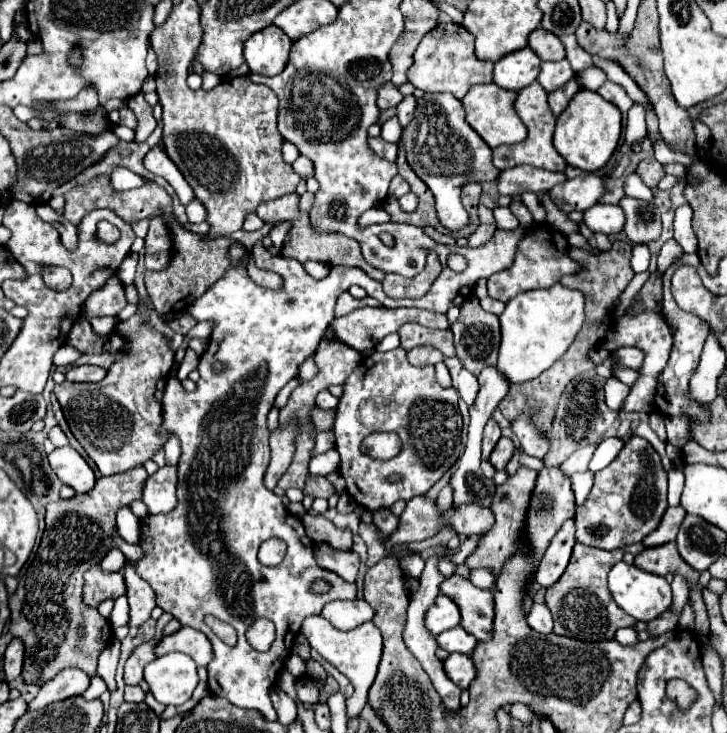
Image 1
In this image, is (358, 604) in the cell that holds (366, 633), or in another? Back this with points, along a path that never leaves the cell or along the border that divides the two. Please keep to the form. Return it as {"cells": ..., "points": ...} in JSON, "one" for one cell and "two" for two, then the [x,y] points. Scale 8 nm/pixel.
{"cells":"two","points":[[327,617],[329,622],[340,631],[349,631],[358,627],[358,625],[362,625],[362,623],[371,622]]}

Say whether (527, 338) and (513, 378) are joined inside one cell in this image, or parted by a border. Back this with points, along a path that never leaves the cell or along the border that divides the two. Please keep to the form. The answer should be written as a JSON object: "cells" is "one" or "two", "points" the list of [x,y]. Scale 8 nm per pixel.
{"cells":"one","points":[[517,365]]}

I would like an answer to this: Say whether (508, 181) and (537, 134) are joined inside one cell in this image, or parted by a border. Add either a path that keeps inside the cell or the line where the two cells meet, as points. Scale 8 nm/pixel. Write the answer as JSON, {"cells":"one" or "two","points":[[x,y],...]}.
{"cells":"two","points":[[501,172],[504,169],[511,169],[518,165],[531,165],[540,169],[547,169],[548,171],[564,172]]}

